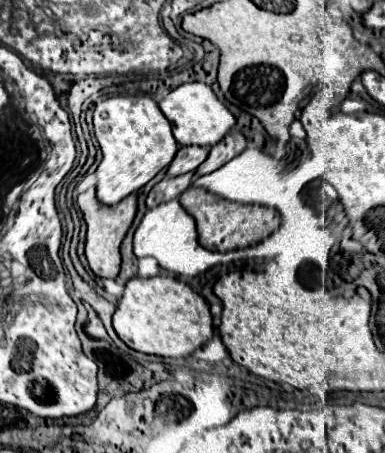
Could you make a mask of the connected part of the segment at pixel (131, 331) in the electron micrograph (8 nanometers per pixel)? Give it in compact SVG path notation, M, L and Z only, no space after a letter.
M170 275L150 279L132 277L126 283L112 325L130 349L160 357L188 357L196 349L202 349L214 335L208 303L188 283Z

